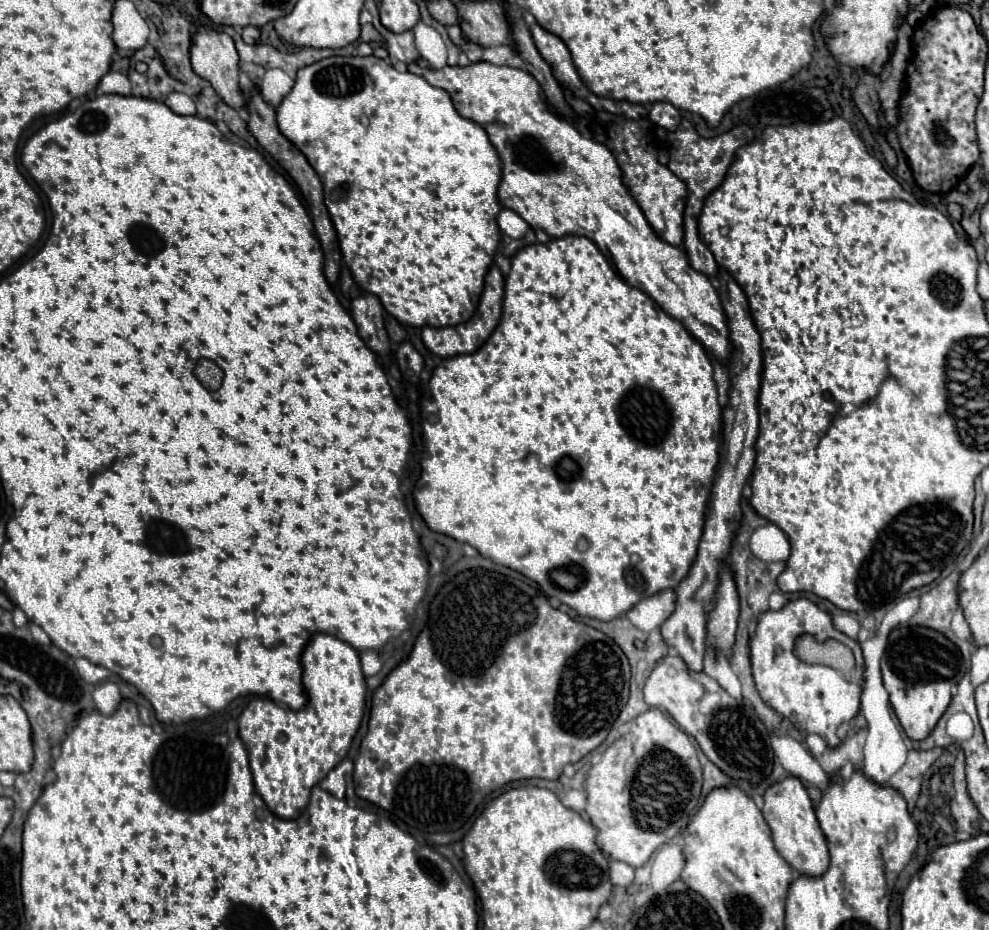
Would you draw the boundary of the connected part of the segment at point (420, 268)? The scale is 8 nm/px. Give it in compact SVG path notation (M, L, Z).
M370 55L370 57L328 57L328 59L322 59L322 61L312 63L312 65L308 65L308 67L302 67L302 69L298 71L294 89L292 89L292 91L282 99L282 103L276 107L276 115L278 115L278 127L280 127L280 131L284 133L284 137L286 137L288 141L292 141L292 143L306 155L308 163L314 167L314 171L316 171L316 173L320 175L320 179L322 179L322 185L324 185L324 191L326 191L326 193L324 193L324 197L326 197L326 207L328 207L330 217L332 217L332 223L334 223L334 227L336 227L336 233L338 233L338 241L340 241L340 249L342 249L344 261L346 261L346 265L350 267L350 271L352 271L356 283L360 285L360 289L364 289L364 291L374 293L376 297L380 297L384 309L386 309L390 315L394 315L402 325L424 327L424 325L428 325L428 321L430 321L432 327L448 327L448 325L454 327L454 325L458 325L458 323L468 321L468 319L472 317L472 313L476 311L476 307L478 307L478 301L480 301L480 295L482 295L482 289L484 289L484 277L486 277L486 273L490 271L490 267L494 265L494 255L496 255L496 249L498 249L498 243L500 243L500 237L502 237L500 227L498 227L498 223L496 223L496 217L498 217L498 213L502 211L502 205L500 205L500 201L498 201L498 185L500 185L500 179L502 179L502 161L500 161L500 157L498 157L494 145L490 143L488 133L484 131L484 127L480 127L478 123L474 123L474 121L462 117L462 115L454 109L454 103L452 103L450 95L448 95L444 89L432 87L432 85L426 83L420 75L414 75L414 73L408 73L408 71L400 73L400 71L396 71L392 65L388 65L384 59L378 59L378 57L374 57L374 55Z

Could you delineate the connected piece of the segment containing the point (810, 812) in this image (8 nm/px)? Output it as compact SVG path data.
M784 779L774 787L766 789L764 795L764 819L772 831L776 851L802 875L806 877L820 877L826 873L830 865L826 837L818 825L812 801L808 797L806 787L800 779Z

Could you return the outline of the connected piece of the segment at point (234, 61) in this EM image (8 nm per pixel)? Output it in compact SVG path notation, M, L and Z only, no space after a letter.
M194 23L194 31L192 31L192 45L190 45L190 63L192 63L192 69L198 77L206 79L214 91L234 109L238 107L244 107L246 105L246 97L240 89L240 83L238 83L238 53L236 53L236 47L234 47L234 41L232 37L228 37L226 33L222 31L214 31L210 27L202 27L198 23Z

